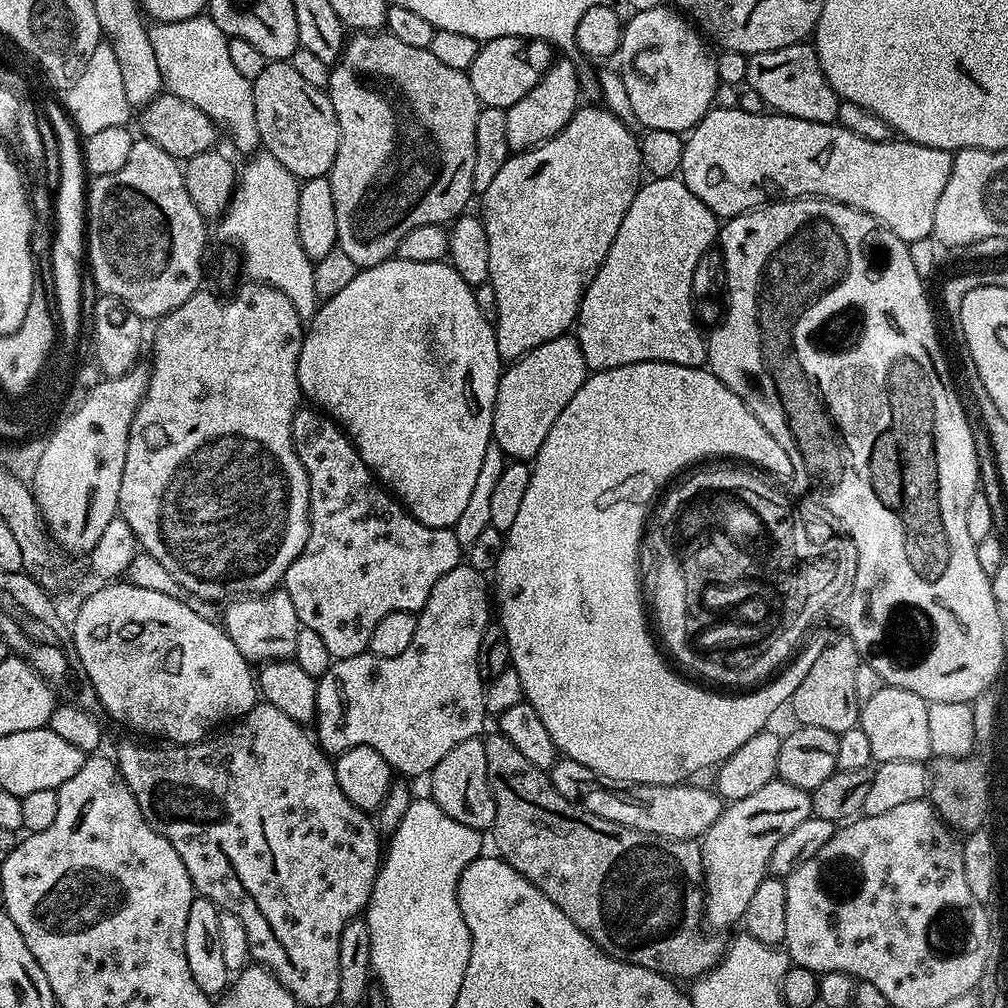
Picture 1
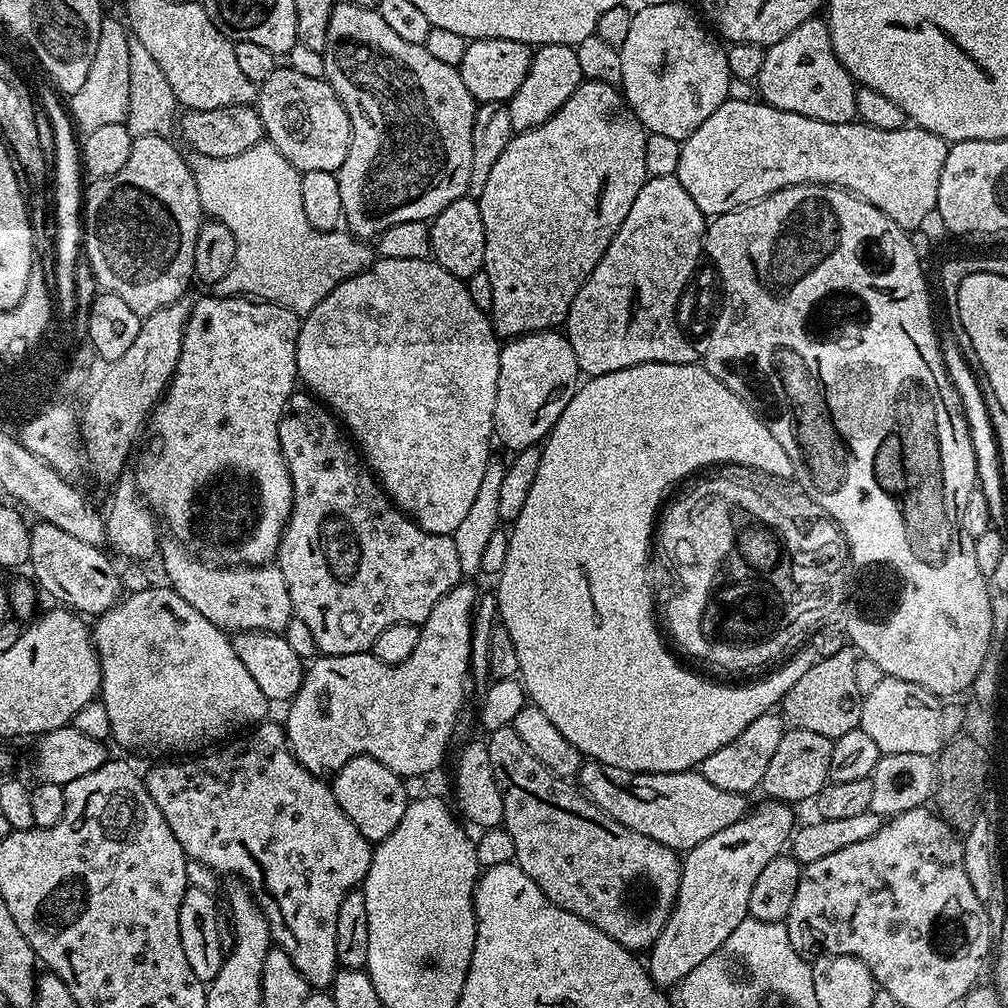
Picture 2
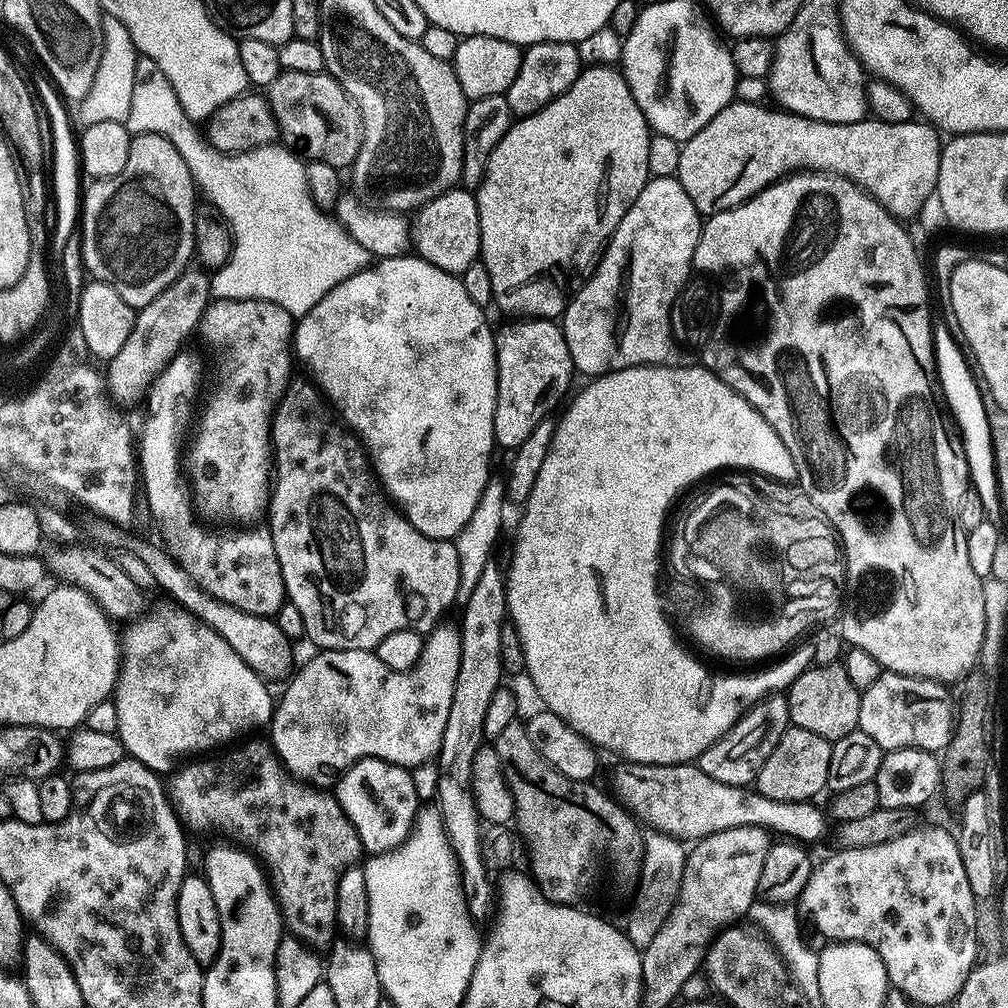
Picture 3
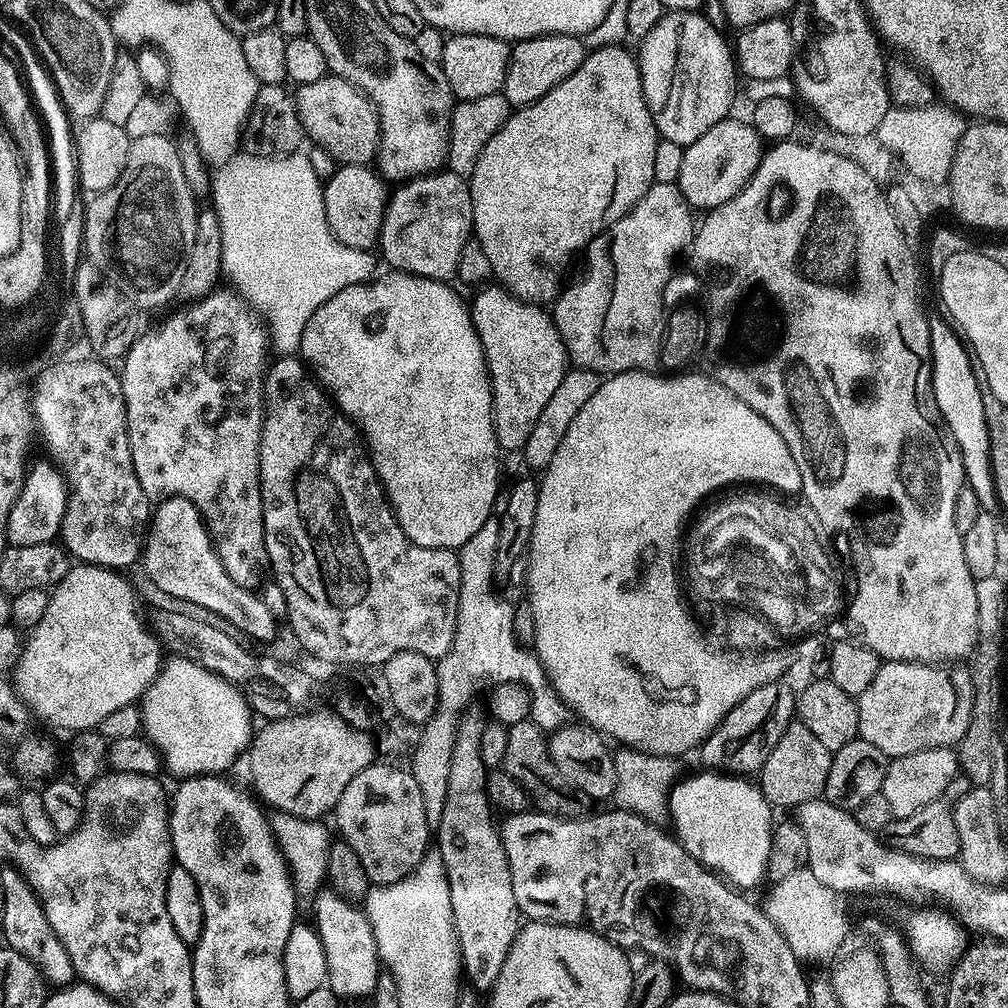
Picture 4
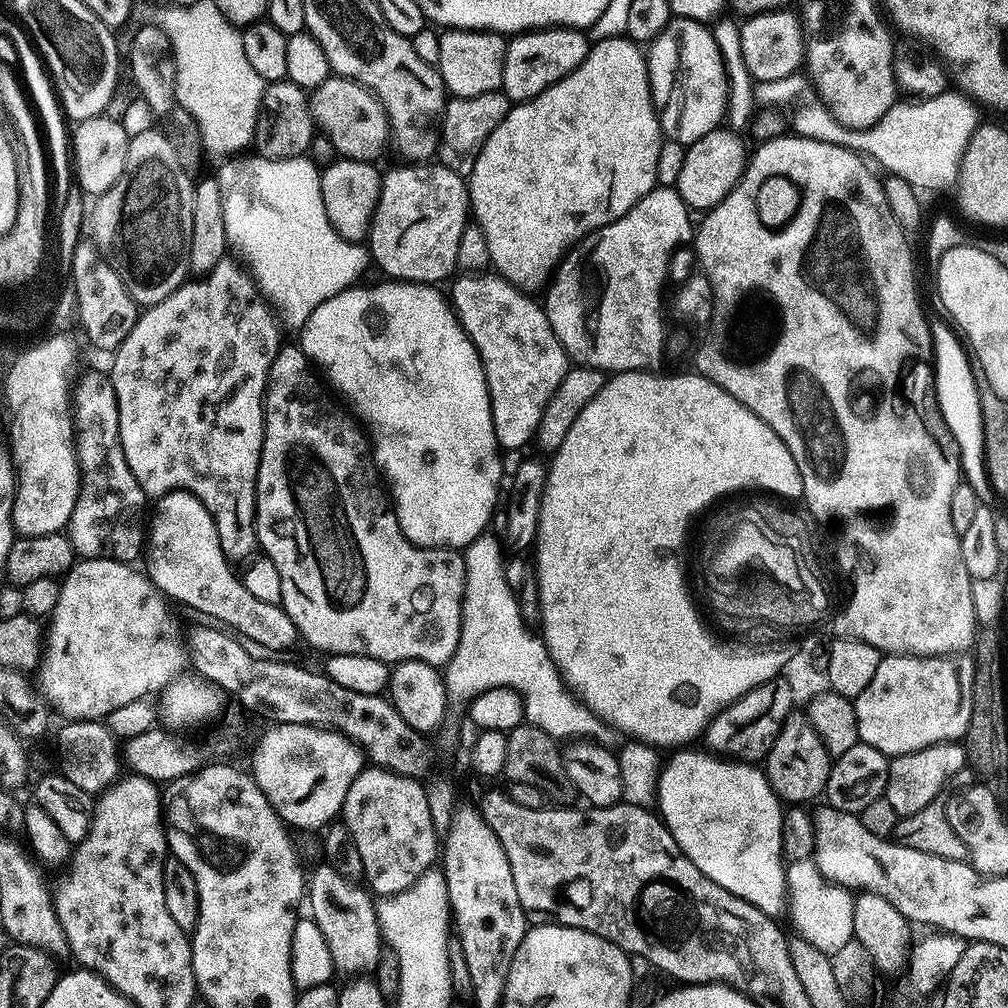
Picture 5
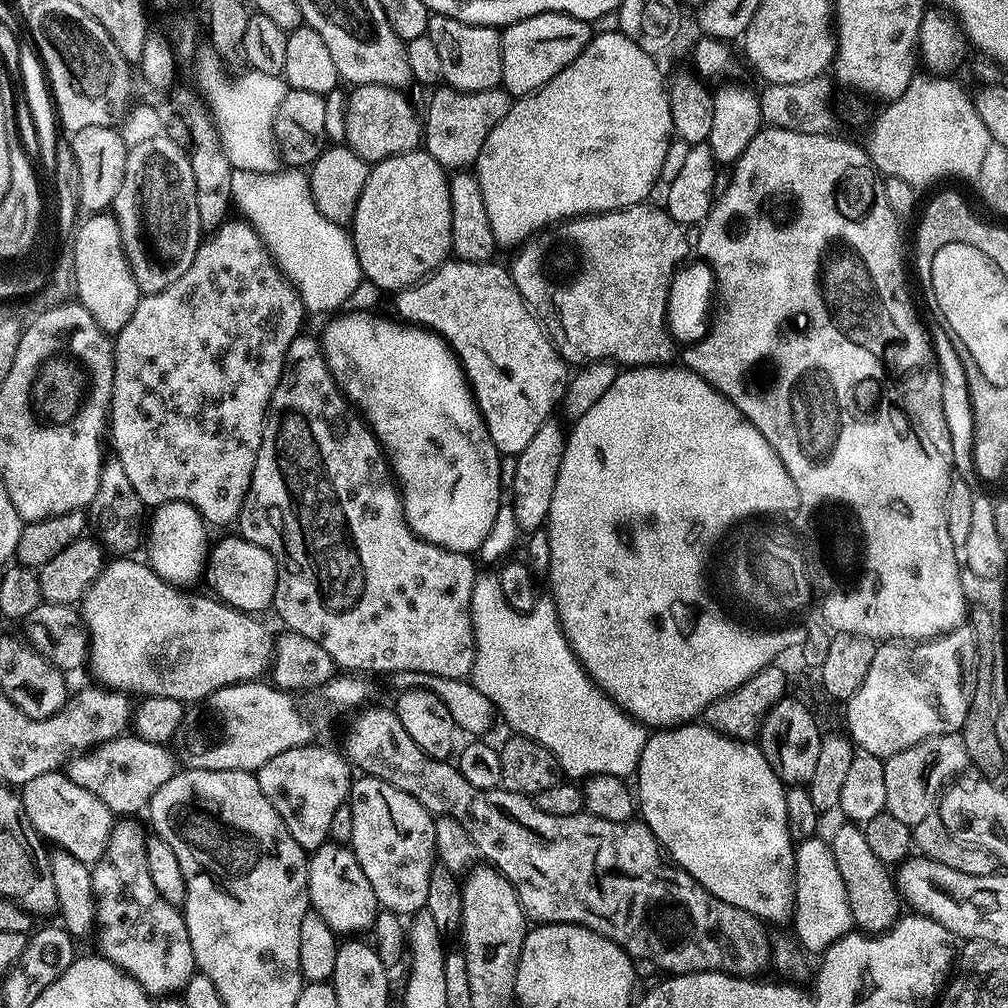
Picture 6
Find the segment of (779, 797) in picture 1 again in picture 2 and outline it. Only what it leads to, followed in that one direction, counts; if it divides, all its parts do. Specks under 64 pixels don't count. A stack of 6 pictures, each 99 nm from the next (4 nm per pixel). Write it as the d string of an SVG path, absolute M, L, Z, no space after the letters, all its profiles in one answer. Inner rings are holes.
M771 798L751 809L734 826L710 834L706 842L687 849L680 869L680 888L676 892L676 904L669 914L659 938L646 956L646 971L655 984L679 985L694 970L694 966L706 962L734 934L738 922L748 917L750 889L758 874L770 858L781 855L794 831L793 809L787 803Z

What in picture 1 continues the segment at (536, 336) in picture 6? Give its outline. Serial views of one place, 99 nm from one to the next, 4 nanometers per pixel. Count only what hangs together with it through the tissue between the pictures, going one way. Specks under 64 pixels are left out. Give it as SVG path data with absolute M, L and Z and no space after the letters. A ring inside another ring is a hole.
M572 334L542 342L522 359L511 361L501 371L492 415L492 439L505 457L516 462L535 460L546 434L550 434L550 426L554 426L554 418L566 410L566 402L578 394L589 375L580 344Z

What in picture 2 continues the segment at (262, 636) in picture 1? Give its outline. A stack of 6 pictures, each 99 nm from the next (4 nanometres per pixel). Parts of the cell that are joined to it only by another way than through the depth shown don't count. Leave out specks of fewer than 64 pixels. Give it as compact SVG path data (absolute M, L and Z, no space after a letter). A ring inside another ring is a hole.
M168 538L159 545L158 560L164 563L167 583L202 618L206 618L216 628L236 632L278 632L293 620L292 603L279 563L253 564L251 566L217 566L203 564L199 555L193 554L179 539Z

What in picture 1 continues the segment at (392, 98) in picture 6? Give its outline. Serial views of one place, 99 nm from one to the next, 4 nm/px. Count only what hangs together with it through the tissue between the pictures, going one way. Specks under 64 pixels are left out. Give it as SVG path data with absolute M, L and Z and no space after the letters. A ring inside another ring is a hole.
M288 62L265 63L262 74L252 81L254 118L263 151L278 158L290 175L303 182L327 176L338 154L340 127L327 91L310 86Z

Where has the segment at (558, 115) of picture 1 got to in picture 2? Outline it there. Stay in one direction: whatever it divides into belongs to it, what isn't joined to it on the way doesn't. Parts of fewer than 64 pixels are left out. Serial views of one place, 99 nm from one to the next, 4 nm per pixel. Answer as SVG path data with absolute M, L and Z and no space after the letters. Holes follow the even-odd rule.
M541 44L535 49L532 65L526 74L526 78L522 78L522 86L518 86L518 90L507 101L510 110L510 126L513 133L525 132L534 126L538 126L542 122L546 122L546 118L550 118L562 106L562 102L566 102L566 98L570 98L570 94L574 94L574 90L585 79L580 65L578 64L578 54L575 47L571 44Z

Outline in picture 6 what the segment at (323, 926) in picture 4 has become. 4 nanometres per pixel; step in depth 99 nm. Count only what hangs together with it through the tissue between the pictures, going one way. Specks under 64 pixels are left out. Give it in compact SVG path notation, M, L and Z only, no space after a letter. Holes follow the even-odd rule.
M325 842L311 853L308 861L308 902L311 911L320 915L332 932L344 938L367 933L376 921L378 905L370 878L362 874L362 866L358 866L358 858L351 847L343 844Z

